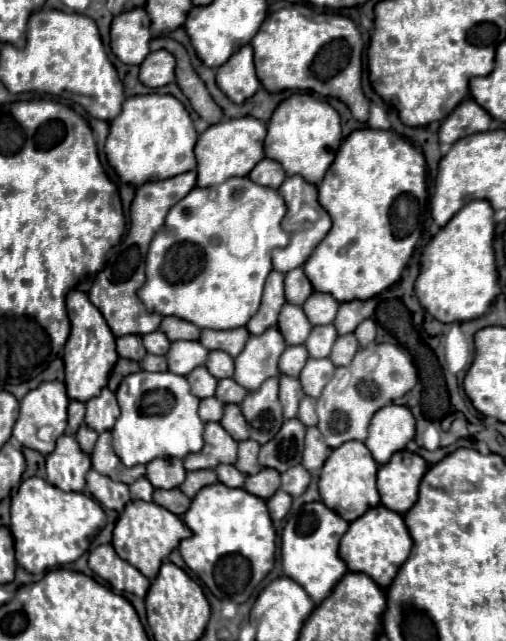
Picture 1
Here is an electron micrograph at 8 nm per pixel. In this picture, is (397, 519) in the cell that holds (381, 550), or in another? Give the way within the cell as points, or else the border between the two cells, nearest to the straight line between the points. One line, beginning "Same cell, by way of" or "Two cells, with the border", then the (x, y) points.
Same cell, by way of (381, 548), (388, 546), (402, 538)

